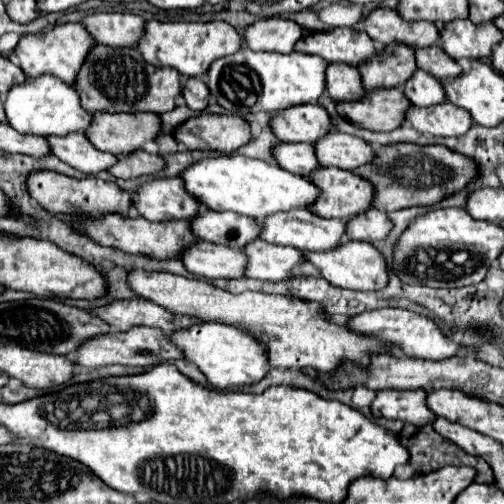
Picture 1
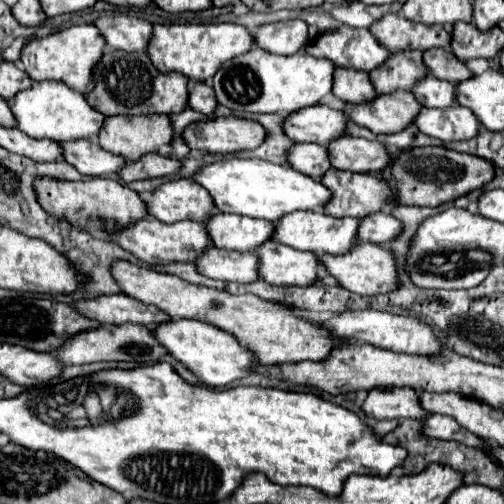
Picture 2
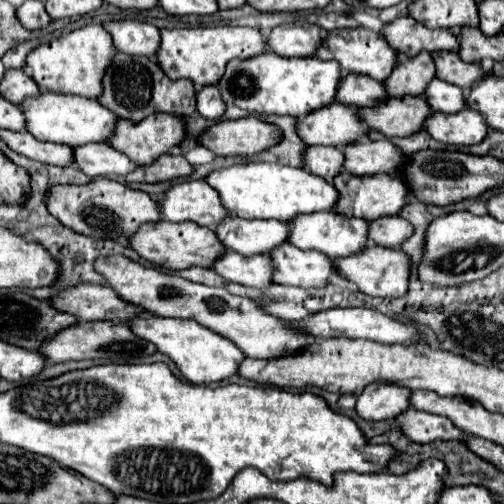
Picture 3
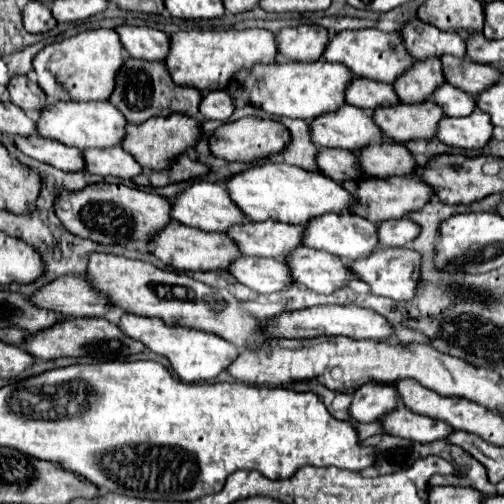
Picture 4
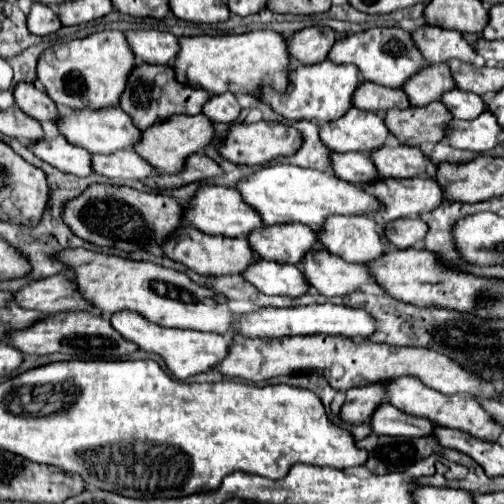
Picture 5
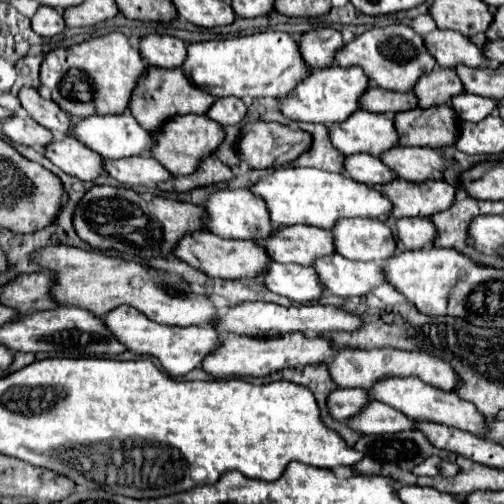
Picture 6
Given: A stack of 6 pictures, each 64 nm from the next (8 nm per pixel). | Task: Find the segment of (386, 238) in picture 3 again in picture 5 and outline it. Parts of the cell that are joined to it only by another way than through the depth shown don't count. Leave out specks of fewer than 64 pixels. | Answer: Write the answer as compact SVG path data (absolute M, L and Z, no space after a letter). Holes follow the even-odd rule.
M400 218L386 224L386 238L396 248L412 248L424 242L428 226L418 218Z

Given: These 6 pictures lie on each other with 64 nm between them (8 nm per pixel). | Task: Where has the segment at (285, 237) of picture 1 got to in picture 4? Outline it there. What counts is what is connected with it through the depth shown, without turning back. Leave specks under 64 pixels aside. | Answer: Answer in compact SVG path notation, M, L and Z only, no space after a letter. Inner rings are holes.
M352 212L324 214L324 216L312 220L306 226L302 244L310 246L310 248L316 248L316 250L326 250L326 252L338 256L340 260L344 260L344 264L352 264L358 258L370 256L380 246L378 236L376 236L376 224L372 224L370 220L366 220L366 218L358 216L358 214L352 214Z

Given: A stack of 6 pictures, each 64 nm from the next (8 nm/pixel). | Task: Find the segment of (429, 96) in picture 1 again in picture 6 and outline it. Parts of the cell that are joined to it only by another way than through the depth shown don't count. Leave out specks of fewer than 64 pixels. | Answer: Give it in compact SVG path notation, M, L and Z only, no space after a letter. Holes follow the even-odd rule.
M464 92L464 96L452 98L452 108L456 110L460 120L480 122L480 120L488 118L496 110L496 100Z

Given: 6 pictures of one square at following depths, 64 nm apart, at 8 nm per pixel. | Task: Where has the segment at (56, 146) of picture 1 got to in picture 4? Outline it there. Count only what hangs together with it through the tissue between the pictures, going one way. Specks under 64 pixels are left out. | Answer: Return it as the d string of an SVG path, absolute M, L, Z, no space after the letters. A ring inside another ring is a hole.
M122 146L96 150L88 148L84 150L86 160L86 172L98 174L98 176L112 176L112 178L136 178L142 174L140 164L136 164L136 158L128 152L124 152Z

